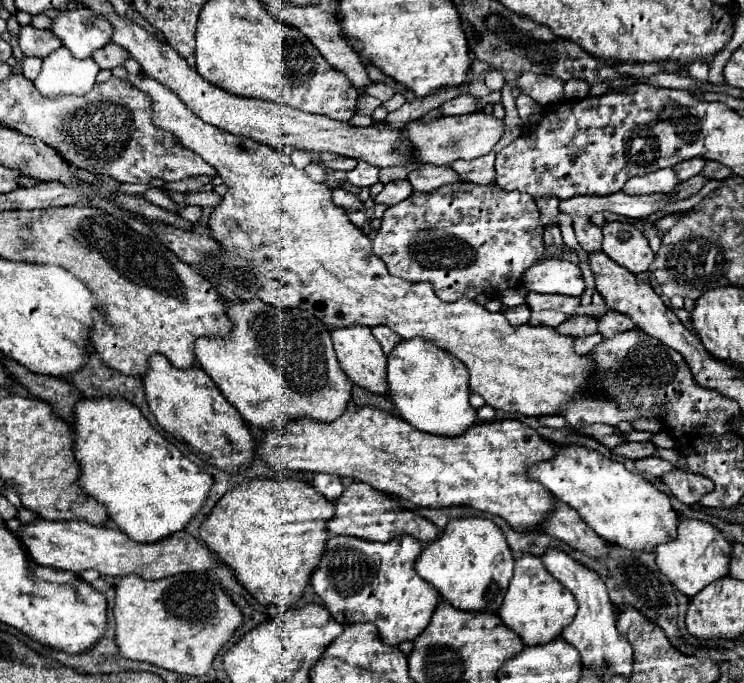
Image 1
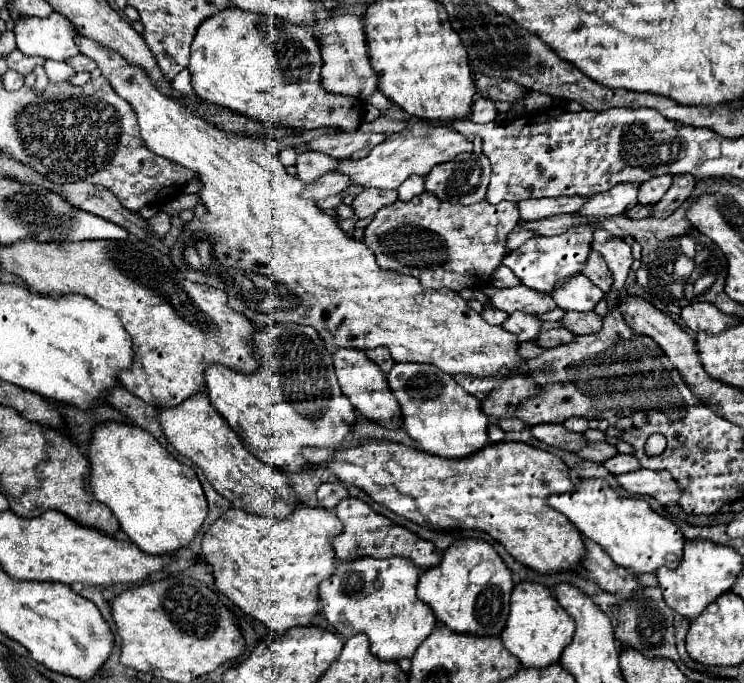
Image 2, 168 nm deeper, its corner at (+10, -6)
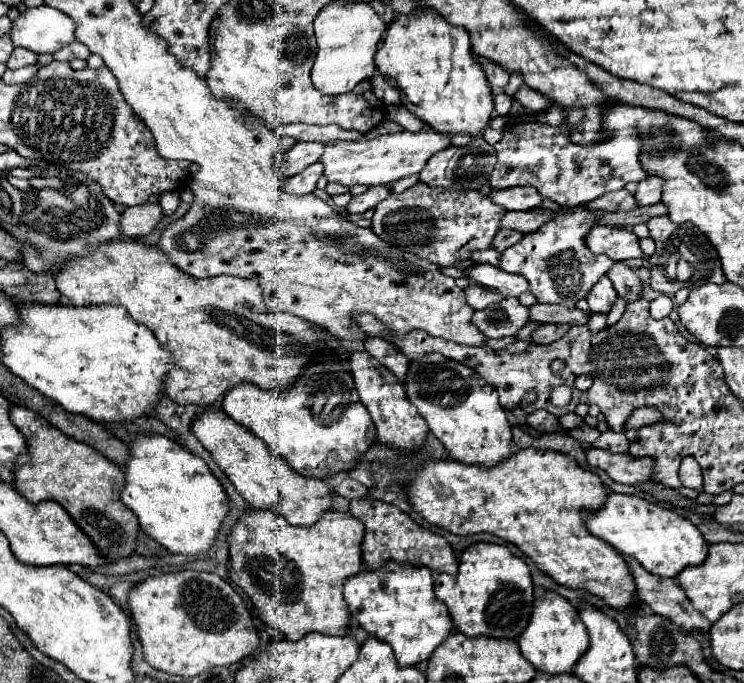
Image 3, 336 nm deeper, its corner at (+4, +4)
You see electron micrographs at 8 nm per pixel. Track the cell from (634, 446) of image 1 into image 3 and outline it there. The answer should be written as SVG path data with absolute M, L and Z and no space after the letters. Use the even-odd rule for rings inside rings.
M582 424L580 428L574 428L568 432L572 438L576 438L582 444L594 444L594 440L600 436L600 432L588 424Z

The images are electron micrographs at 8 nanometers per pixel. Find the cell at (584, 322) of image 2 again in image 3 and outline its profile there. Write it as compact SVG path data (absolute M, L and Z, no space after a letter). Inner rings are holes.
M534 304L530 308L532 322L542 324L588 324L590 314L578 308L564 308L562 304Z

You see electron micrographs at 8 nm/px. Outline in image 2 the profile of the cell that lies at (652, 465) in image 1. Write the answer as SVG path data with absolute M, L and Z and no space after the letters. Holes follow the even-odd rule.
M616 454L616 456L612 456L612 458L608 458L604 462L604 468L610 474L626 474L626 472L638 470L640 462L632 454Z

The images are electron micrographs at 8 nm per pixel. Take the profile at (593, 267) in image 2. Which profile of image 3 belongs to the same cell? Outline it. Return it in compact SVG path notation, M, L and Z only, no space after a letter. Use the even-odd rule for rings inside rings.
M616 262L610 270L608 270L608 278L612 280L616 292L620 296L624 296L626 300L636 300L642 292L642 282L640 278L624 264L624 262Z

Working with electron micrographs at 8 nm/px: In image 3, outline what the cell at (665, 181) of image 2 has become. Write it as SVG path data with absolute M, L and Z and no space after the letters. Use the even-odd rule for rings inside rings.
M648 176L646 180L642 180L638 184L638 190L634 196L640 206L652 206L652 204L660 202L662 188L664 188L664 180L660 180L658 176Z

